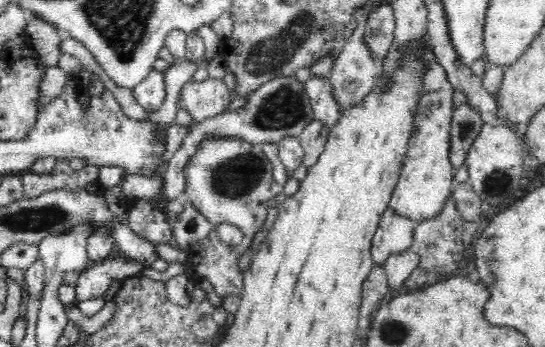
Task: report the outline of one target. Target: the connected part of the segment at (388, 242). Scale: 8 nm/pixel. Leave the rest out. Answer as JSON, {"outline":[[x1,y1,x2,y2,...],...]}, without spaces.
{"outline":[[388,207,382,214,371,240,371,255,374,263,382,265,390,254,406,250,415,246,413,232,415,222,402,216,392,207]]}

